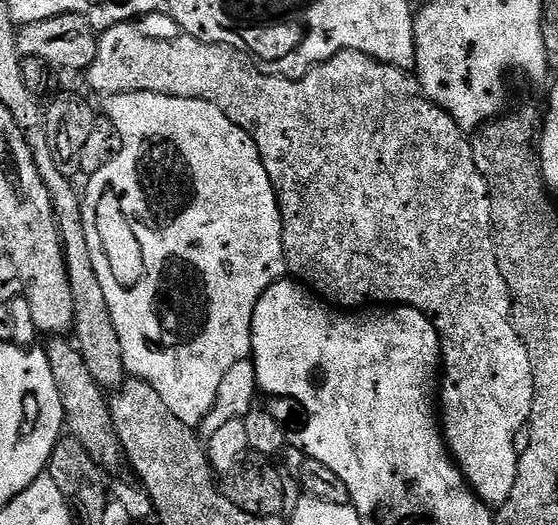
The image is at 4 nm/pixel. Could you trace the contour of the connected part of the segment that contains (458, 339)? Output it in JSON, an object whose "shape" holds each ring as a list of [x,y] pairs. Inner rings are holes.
{"shape":[[[121,21],[111,29],[101,30],[96,59],[92,59],[89,69],[84,73],[87,83],[96,92],[102,93],[103,98],[117,93],[163,93],[184,99],[204,99],[220,107],[220,111],[224,111],[224,115],[228,115],[228,119],[232,119],[236,127],[248,131],[248,135],[260,151],[264,171],[268,171],[268,179],[272,179],[272,187],[278,196],[278,209],[282,212],[282,238],[287,274],[305,285],[321,300],[343,311],[358,311],[363,307],[406,305],[423,313],[434,324],[442,344],[441,364],[444,366],[444,372],[440,377],[440,425],[444,430],[446,448],[450,450],[455,465],[482,504],[500,507],[508,503],[508,495],[512,495],[512,487],[516,487],[518,474],[518,432],[527,428],[534,402],[534,376],[528,351],[518,338],[514,326],[514,304],[510,301],[510,288],[508,283],[504,283],[504,275],[500,275],[494,250],[494,216],[490,206],[490,192],[484,175],[480,175],[476,167],[471,138],[454,122],[452,115],[423,96],[422,85],[413,72],[397,69],[360,51],[340,51],[332,55],[332,59],[315,65],[304,76],[291,79],[263,73],[247,53],[236,47],[208,43],[185,35],[145,37],[136,26],[137,24],[129,21]]]}

